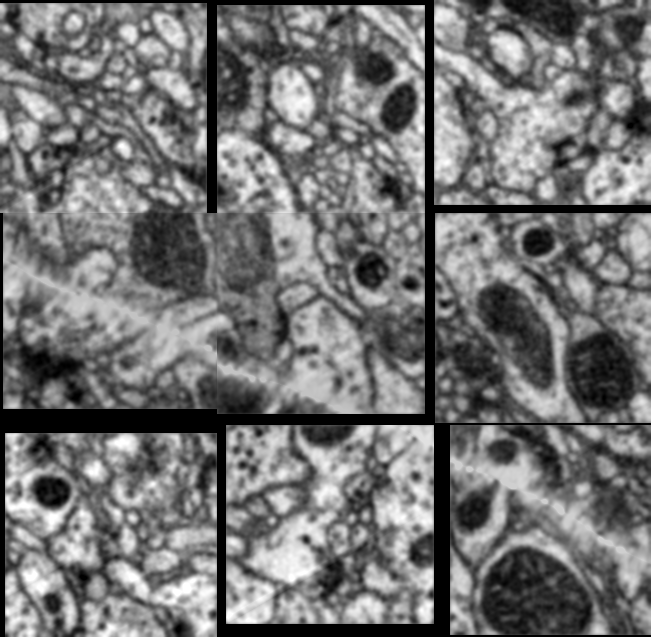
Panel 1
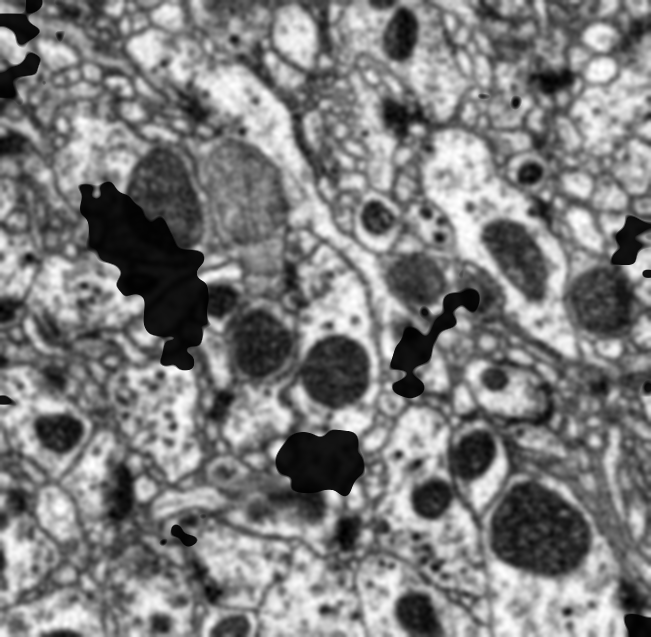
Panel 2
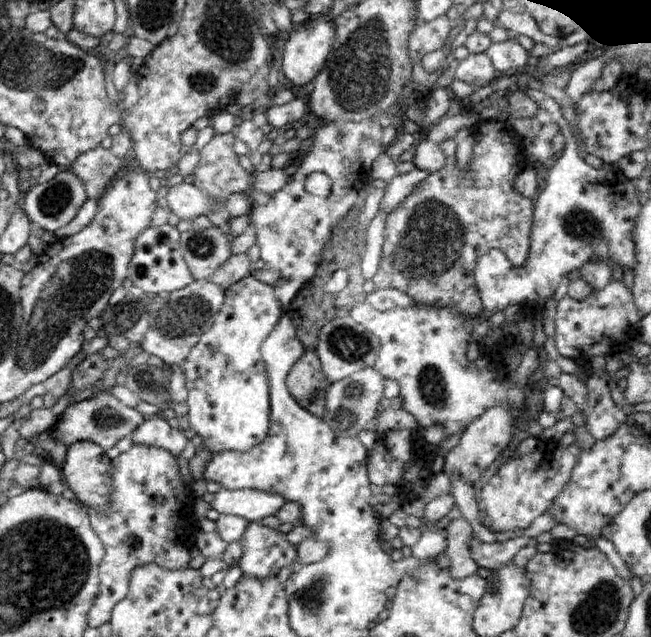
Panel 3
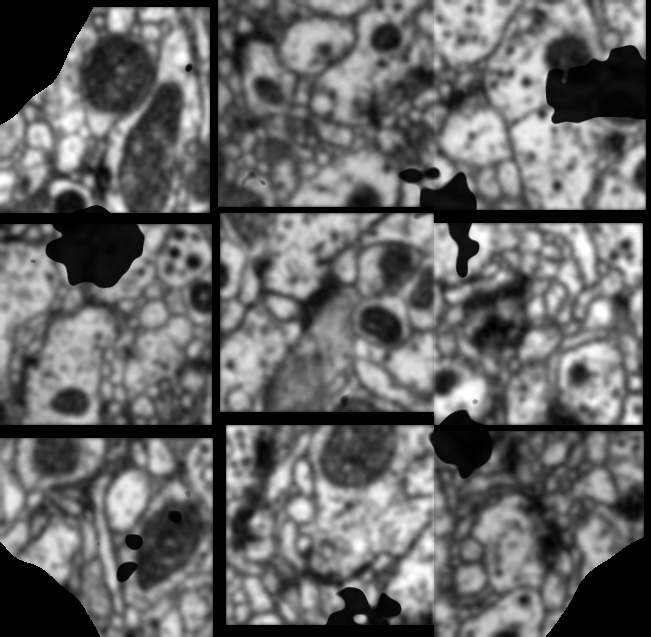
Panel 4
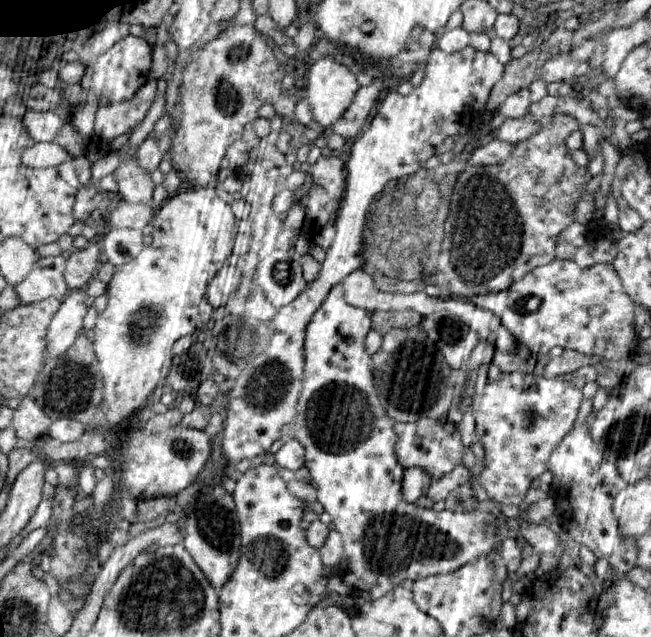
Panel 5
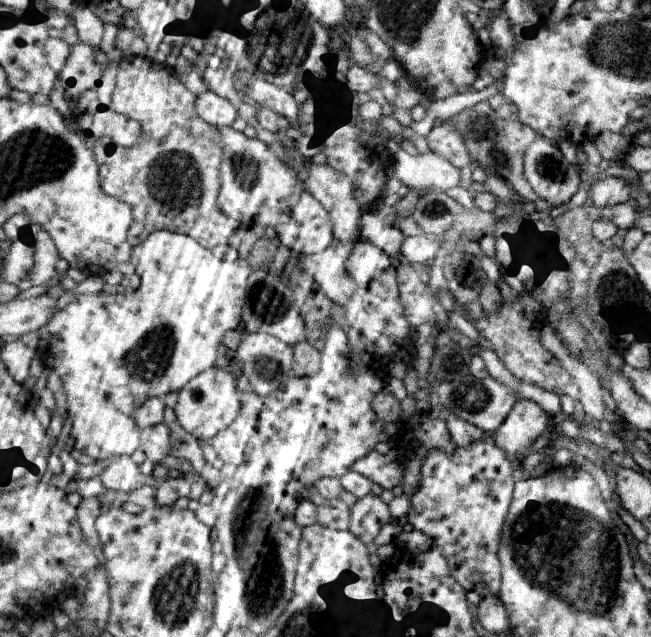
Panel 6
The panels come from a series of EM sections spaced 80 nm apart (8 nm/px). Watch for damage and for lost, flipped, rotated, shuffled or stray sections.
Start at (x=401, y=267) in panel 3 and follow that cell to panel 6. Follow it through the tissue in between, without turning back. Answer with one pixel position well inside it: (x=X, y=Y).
(x=170, y=178)

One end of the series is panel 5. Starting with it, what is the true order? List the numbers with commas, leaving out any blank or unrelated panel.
5, 2, 1, 4, 3, 6

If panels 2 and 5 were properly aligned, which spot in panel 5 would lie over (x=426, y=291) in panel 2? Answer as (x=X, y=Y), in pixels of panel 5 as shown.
(x=240, y=350)

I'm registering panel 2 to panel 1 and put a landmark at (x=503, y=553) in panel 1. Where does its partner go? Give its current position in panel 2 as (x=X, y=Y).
(x=506, y=490)

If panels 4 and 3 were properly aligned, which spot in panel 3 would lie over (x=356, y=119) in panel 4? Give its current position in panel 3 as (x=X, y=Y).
(x=175, y=464)

